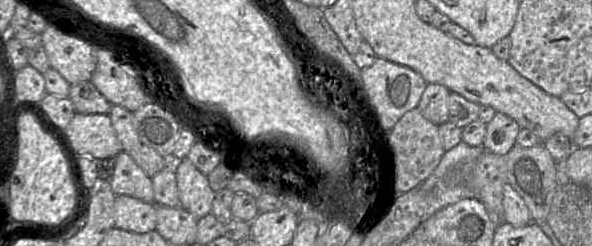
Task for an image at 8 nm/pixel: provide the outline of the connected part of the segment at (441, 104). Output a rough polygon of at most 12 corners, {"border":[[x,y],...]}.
{"border":[[428,83],[417,106],[435,125],[448,121],[450,90]]}

